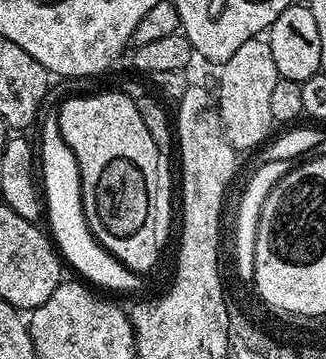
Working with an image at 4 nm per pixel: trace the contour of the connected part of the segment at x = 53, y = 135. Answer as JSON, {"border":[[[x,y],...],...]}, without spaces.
{"border":[[[47,108],[40,119],[40,147],[38,143],[38,159],[42,161],[40,168],[40,185],[44,202],[44,215],[48,217],[48,231],[57,246],[61,258],[86,280],[91,286],[98,285],[110,291],[132,293],[140,290],[145,279],[139,272],[131,271],[124,263],[114,258],[94,238],[85,219],[84,206],[81,203],[81,177],[77,158],[73,150],[66,145],[61,135],[59,112],[55,108]]]}

